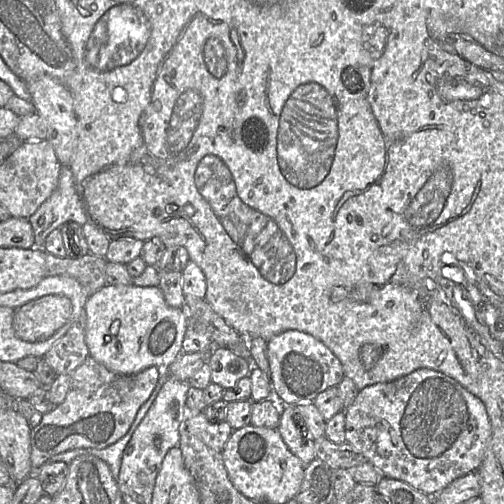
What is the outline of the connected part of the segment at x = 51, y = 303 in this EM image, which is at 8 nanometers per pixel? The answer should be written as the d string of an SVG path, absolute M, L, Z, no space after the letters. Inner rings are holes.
M45 295L14 310L16 336L27 342L42 342L51 337L70 318L72 303L62 295Z

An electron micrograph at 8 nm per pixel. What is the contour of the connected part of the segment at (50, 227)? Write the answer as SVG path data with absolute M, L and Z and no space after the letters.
M68 166L61 167L58 187L29 218L35 237L35 246L42 248L46 237L67 222L83 225L86 213L75 191L74 178Z

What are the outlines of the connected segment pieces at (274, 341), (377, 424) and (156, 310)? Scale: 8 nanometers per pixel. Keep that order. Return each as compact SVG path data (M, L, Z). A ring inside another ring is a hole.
M298 330L284 331L268 340L268 361L272 397L282 405L313 403L318 394L344 378L342 364L333 352L314 336Z
M429 368L417 369L390 382L369 385L361 389L352 404L345 409L346 442L357 452L361 453L368 462L379 469L385 477L404 481L415 489L430 496L437 495L456 478L477 471L484 459L491 434L492 427L484 403L455 379Z
M104 285L87 298L84 310L85 342L89 356L110 371L135 374L151 366L164 370L182 353L188 314L183 307L167 305L158 286Z

